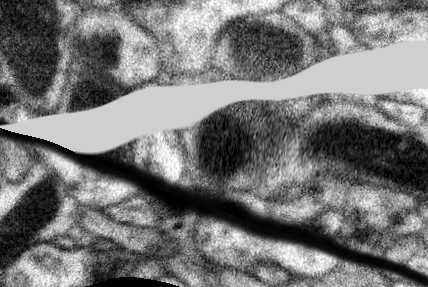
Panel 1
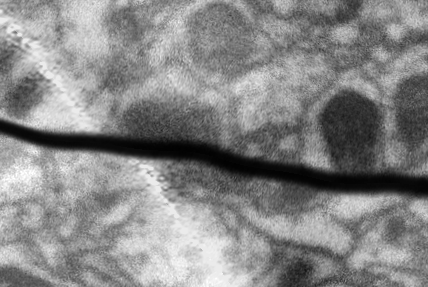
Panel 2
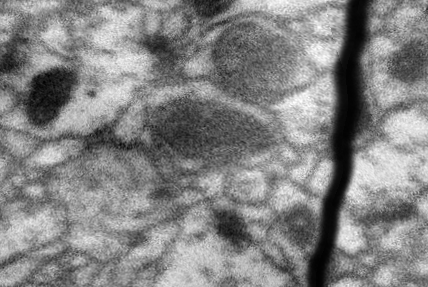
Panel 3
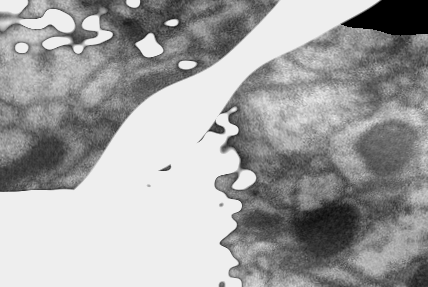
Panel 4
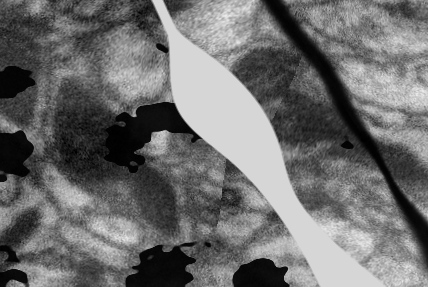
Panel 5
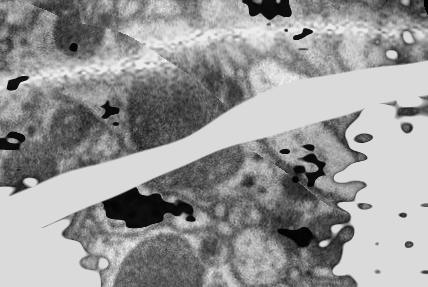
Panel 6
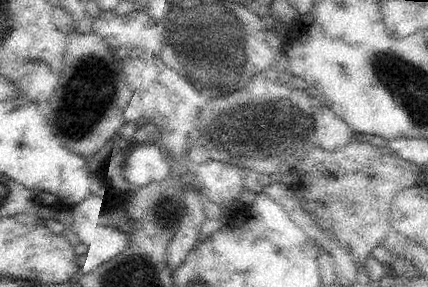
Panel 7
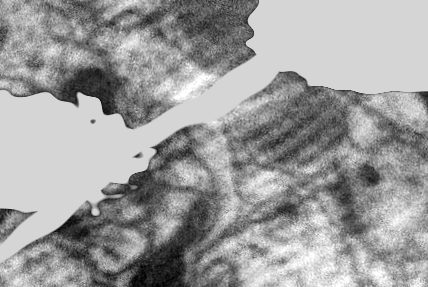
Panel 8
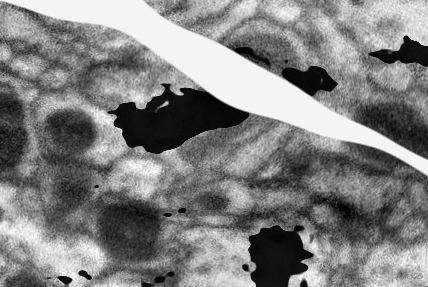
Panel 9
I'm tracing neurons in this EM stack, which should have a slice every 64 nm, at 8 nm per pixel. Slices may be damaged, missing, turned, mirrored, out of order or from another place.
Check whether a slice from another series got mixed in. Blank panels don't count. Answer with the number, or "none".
6

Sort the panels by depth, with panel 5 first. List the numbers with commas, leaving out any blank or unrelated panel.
5, 1, 9, 4, 2, 3, 7, 8

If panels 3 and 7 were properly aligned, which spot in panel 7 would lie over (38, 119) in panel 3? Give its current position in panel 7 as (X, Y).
(427, 118)

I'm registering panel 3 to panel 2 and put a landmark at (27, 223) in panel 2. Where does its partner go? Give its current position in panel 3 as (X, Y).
(41, 271)

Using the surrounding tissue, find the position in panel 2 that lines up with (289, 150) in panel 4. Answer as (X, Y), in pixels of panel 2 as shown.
(258, 123)

